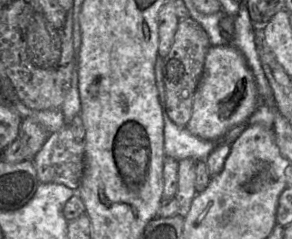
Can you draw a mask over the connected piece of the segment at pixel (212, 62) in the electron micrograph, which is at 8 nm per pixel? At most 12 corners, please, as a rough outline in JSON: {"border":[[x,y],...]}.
{"border":[[211,46],[186,128],[217,140],[259,104],[241,51]]}

